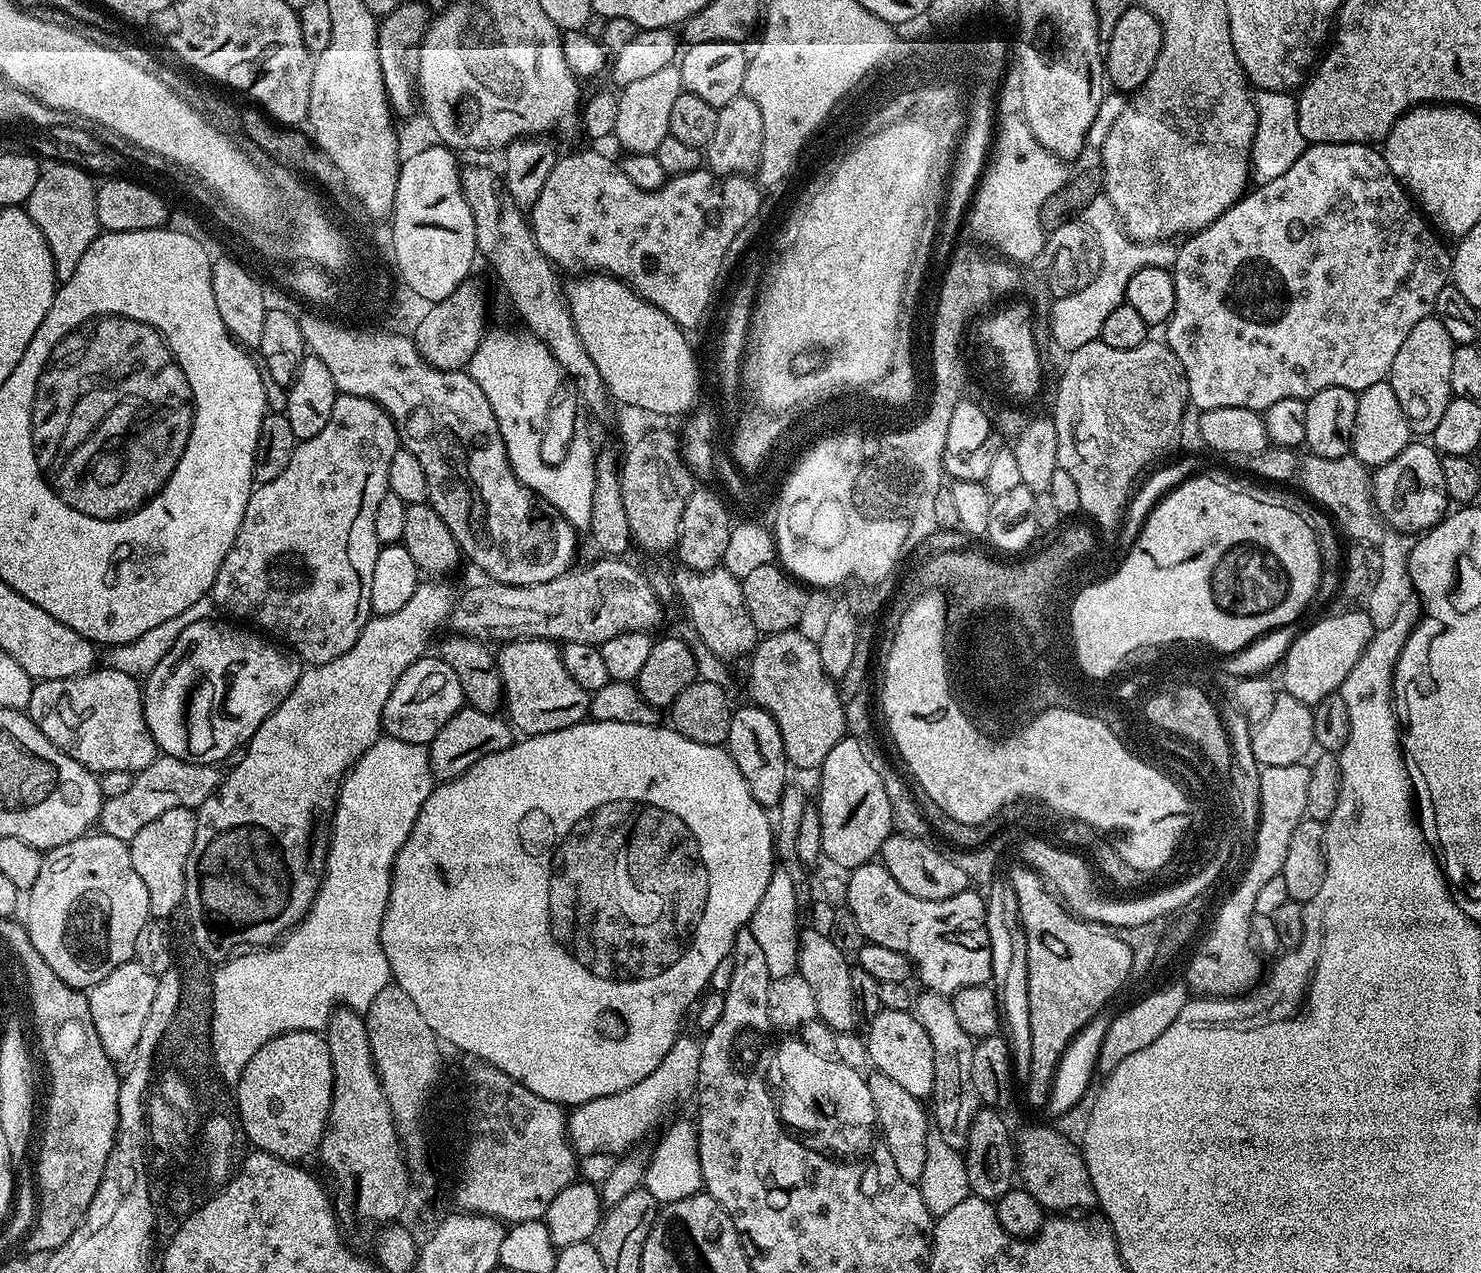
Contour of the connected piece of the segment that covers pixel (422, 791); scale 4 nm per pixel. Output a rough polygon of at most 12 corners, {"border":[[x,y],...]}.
{"border":[[391,738],[336,795],[308,913],[215,969],[237,1078],[284,1032],[364,1014],[392,980],[392,867],[430,798]]}

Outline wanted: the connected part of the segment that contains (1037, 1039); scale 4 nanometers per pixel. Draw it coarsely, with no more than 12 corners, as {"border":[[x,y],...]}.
{"border":[[1027,866],[1028,1104],[1132,975],[1130,946],[1079,920]]}

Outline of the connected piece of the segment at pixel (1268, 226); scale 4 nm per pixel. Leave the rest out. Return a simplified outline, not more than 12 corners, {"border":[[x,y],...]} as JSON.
{"border":[[1372,144],[1177,247],[1193,409],[1388,371],[1450,283]]}

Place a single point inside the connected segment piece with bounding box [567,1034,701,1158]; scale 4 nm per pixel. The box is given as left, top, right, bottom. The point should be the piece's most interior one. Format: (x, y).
(613, 1125)

